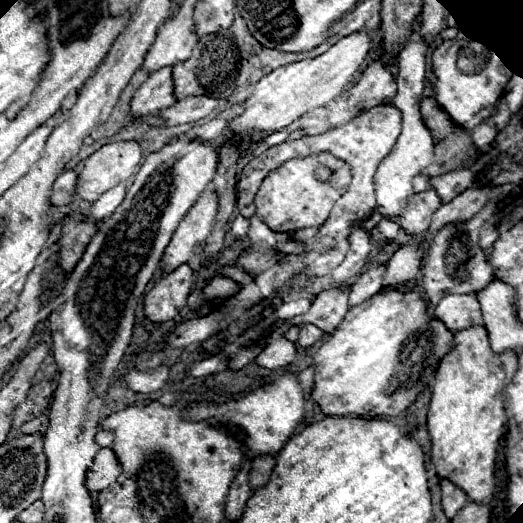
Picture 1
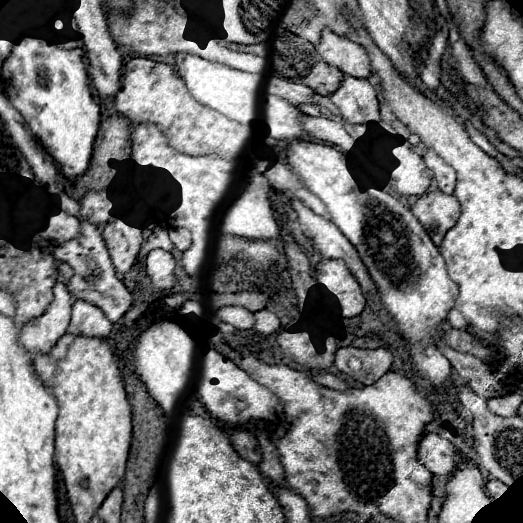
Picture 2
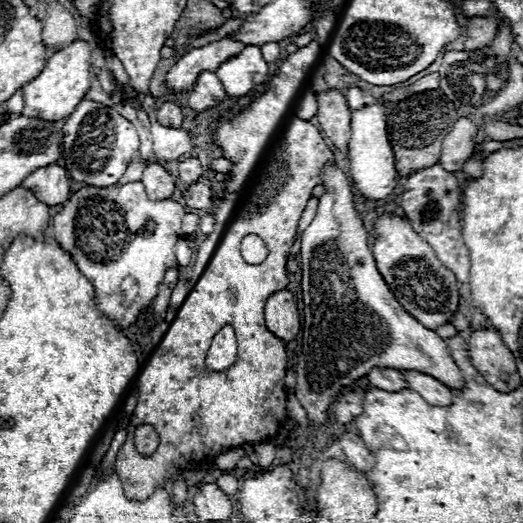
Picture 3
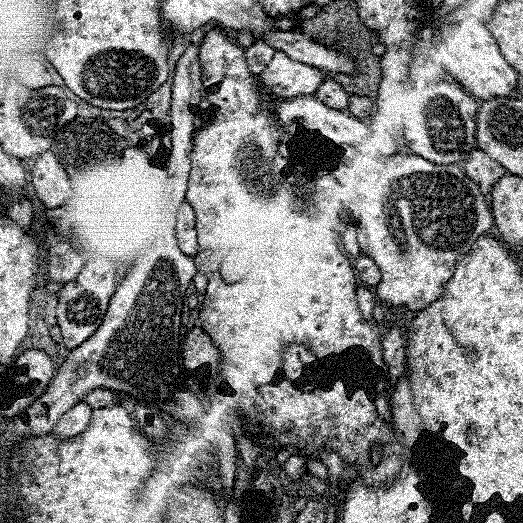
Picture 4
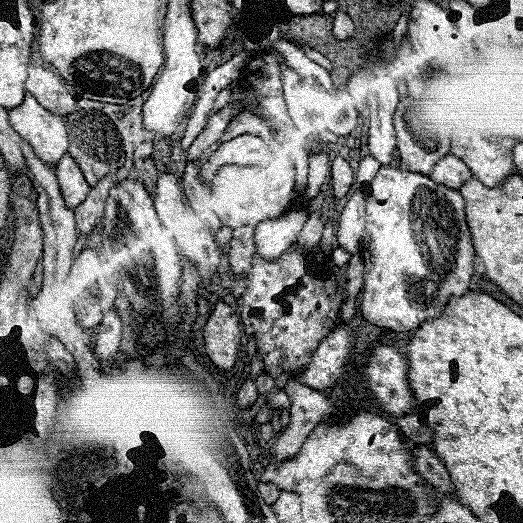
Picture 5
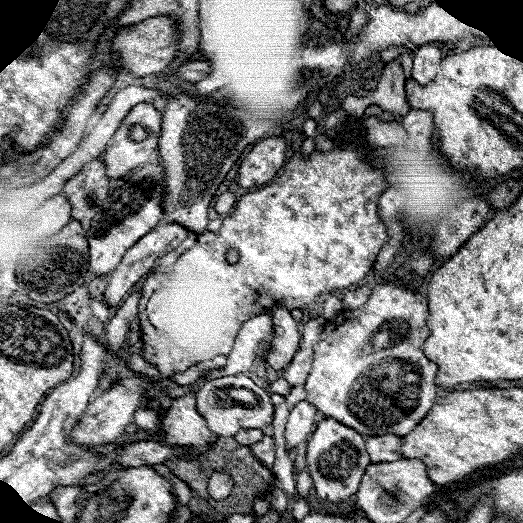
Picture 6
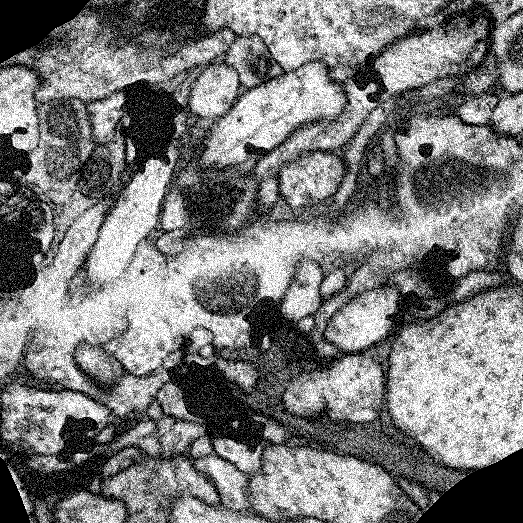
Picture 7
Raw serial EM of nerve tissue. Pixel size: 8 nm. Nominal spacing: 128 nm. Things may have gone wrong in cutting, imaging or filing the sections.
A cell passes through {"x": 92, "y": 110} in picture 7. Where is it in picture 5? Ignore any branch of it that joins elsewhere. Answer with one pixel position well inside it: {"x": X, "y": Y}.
{"x": 44, "y": 130}

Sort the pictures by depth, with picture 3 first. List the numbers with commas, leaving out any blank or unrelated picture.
3, 4, 6, 5, 1, 2, 7

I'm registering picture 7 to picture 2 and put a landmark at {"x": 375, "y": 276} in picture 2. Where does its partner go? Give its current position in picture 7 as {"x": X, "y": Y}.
{"x": 308, "y": 138}

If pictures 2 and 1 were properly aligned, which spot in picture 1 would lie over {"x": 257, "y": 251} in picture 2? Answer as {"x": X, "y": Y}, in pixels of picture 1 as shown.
{"x": 242, "y": 261}

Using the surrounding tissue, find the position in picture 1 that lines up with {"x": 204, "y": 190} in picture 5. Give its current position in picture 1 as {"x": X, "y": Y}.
{"x": 274, "y": 172}

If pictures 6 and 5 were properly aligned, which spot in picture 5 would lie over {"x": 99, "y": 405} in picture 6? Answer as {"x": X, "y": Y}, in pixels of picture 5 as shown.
{"x": 208, "y": 45}

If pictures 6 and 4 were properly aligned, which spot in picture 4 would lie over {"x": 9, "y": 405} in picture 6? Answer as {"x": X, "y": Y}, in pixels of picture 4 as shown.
{"x": 131, "y": 14}

